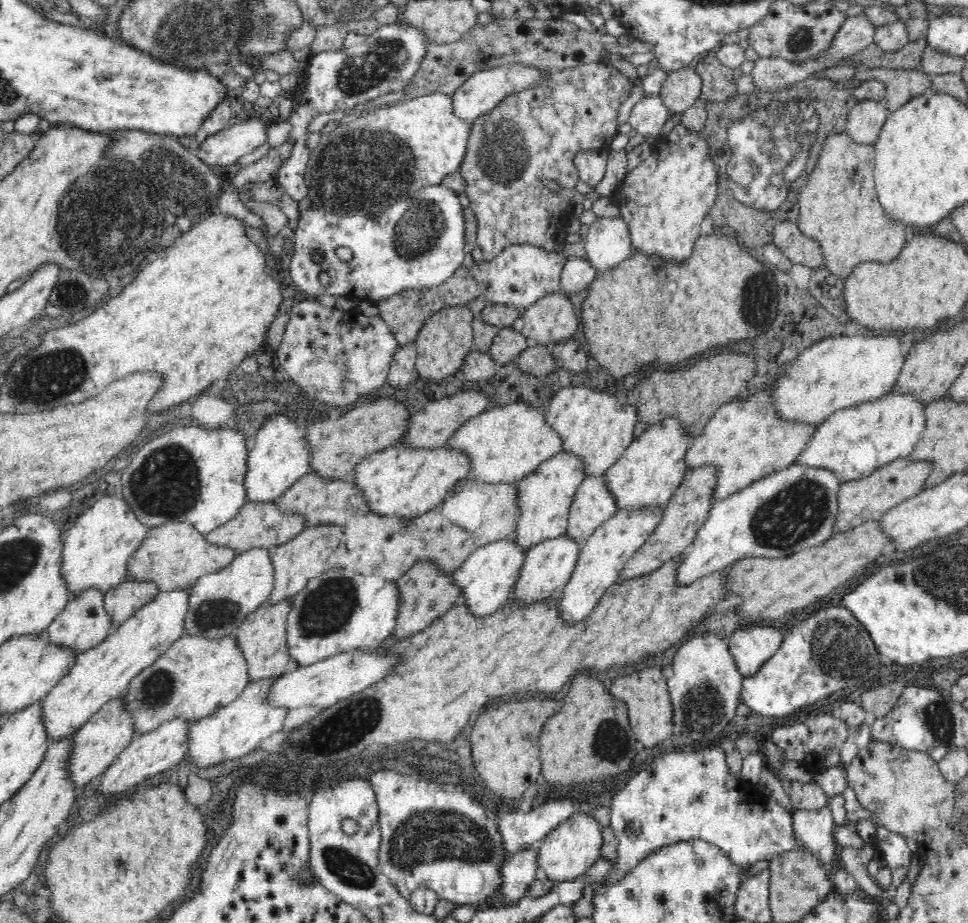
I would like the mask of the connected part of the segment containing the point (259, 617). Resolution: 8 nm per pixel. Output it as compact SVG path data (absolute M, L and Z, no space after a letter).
M292 598L282 599L275 603L268 602L259 606L242 621L235 632L236 639L246 655L250 681L268 678L274 673L282 674L293 668L288 645L288 614L292 608Z

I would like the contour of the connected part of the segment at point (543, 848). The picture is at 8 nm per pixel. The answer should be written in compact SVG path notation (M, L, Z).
M578 814L570 820L559 824L542 842L538 848L538 869L542 875L548 875L553 882L571 881L584 874L588 867L601 856L602 826L600 822L588 816Z

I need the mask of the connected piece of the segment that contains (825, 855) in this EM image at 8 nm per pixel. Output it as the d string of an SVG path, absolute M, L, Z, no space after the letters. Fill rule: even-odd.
M828 805L819 808L817 811L807 811L805 813L793 812L794 831L796 840L802 839L802 846L818 859L826 861L826 865L834 870L836 866L836 840L833 837L834 820L832 810Z

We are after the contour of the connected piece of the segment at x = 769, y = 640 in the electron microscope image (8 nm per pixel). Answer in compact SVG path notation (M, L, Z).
M742 620L740 623L740 628L736 628L727 641L737 667L745 677L778 650L783 638L782 632L771 626L771 622Z

